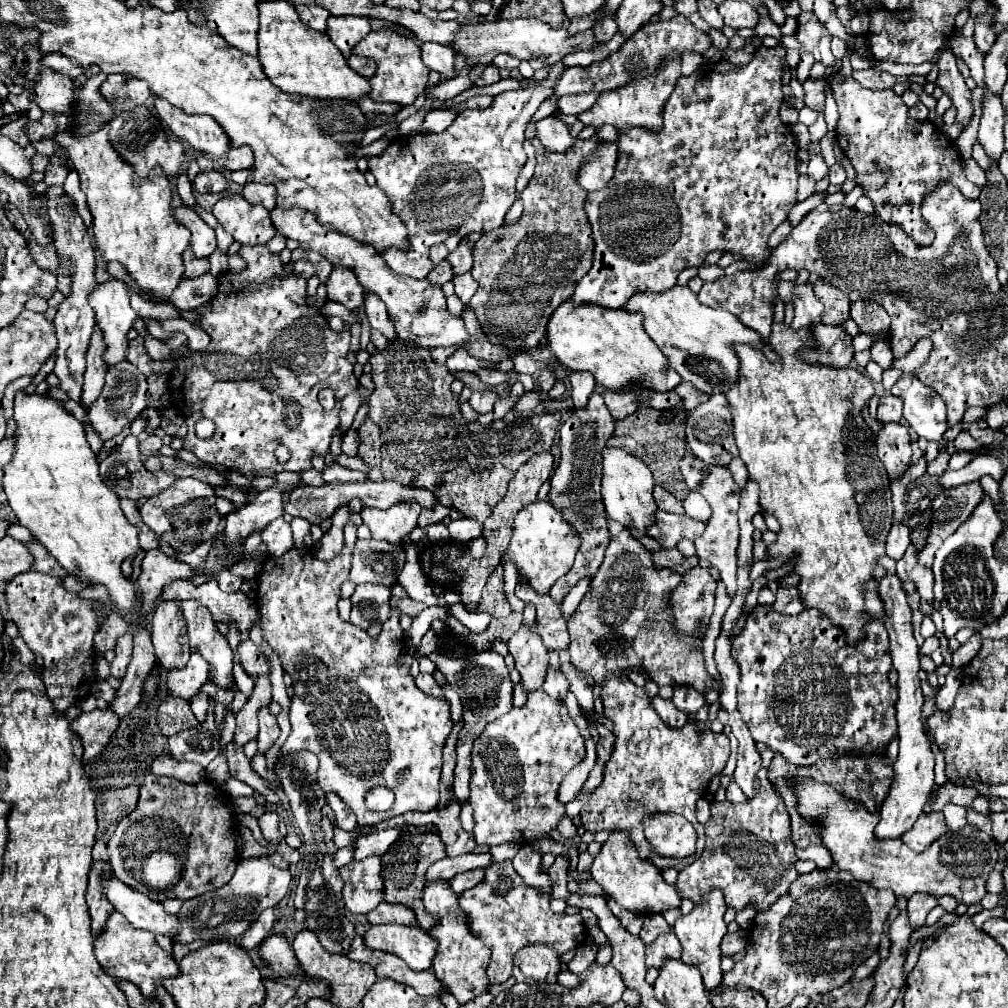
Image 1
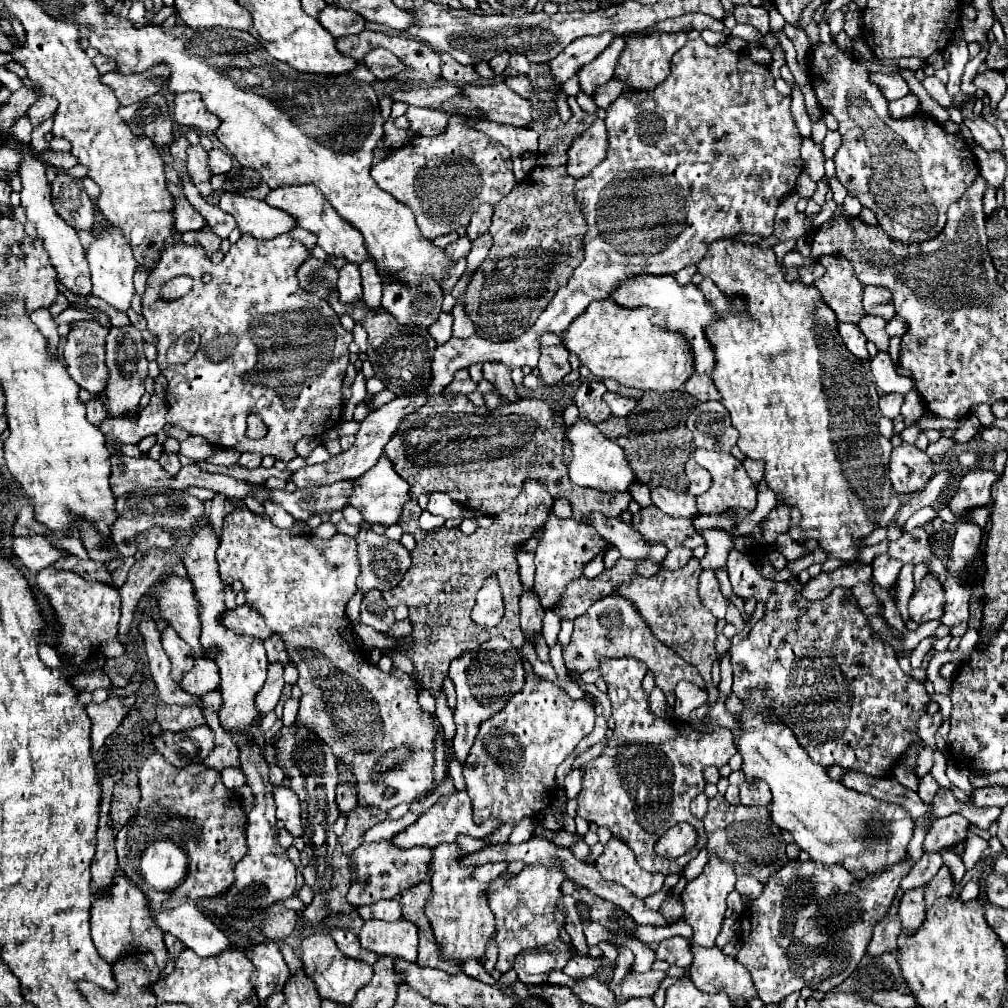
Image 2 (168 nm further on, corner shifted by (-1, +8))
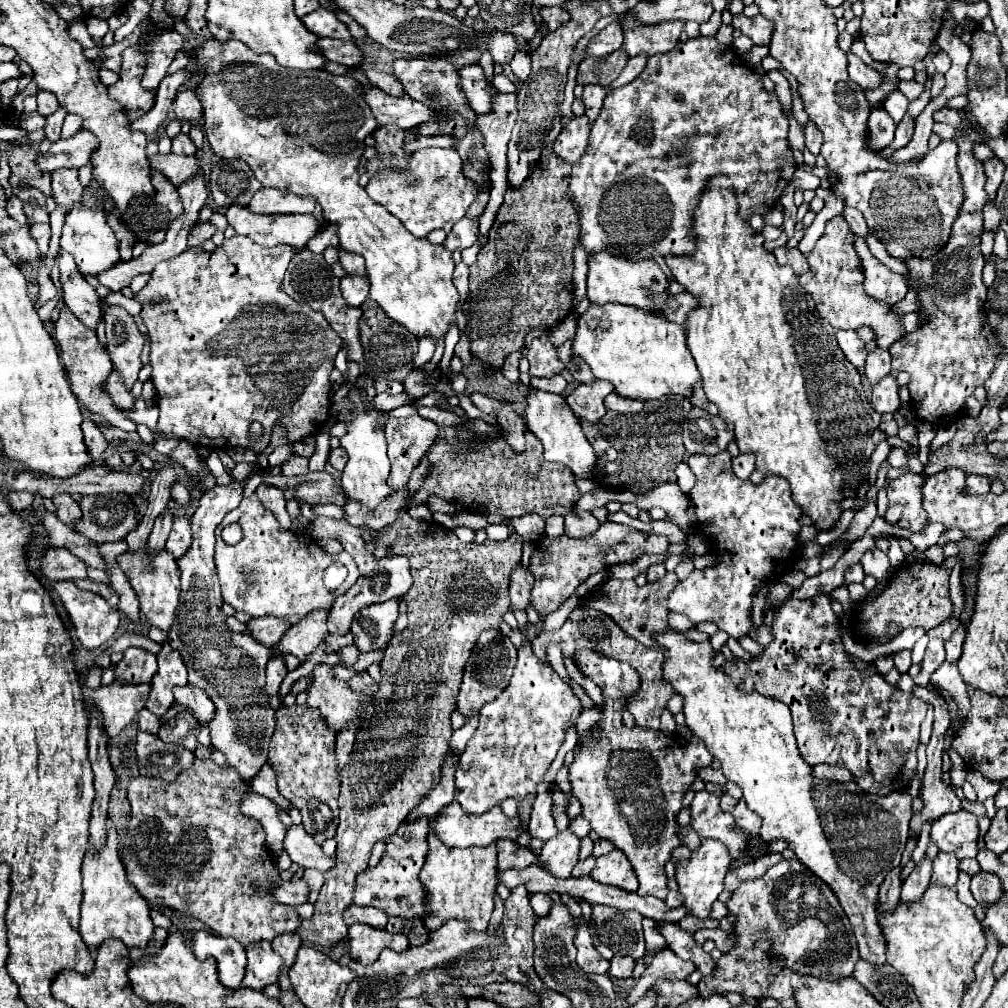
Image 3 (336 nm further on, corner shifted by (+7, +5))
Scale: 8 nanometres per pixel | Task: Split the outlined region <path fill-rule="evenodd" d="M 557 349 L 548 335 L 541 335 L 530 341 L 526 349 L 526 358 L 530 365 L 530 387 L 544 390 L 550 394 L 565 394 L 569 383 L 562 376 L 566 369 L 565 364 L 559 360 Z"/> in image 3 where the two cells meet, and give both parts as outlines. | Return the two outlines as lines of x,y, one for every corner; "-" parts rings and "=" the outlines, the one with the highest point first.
547,334
530,341
526,349
526,358
532,377
552,378
566,369
565,364
559,360
557,349
=
562,373
557,374
557,376
552,376
552,378
531,377
530,382
530,387
532,388
558,395
565,394
565,390
569,386
568,381
565,380

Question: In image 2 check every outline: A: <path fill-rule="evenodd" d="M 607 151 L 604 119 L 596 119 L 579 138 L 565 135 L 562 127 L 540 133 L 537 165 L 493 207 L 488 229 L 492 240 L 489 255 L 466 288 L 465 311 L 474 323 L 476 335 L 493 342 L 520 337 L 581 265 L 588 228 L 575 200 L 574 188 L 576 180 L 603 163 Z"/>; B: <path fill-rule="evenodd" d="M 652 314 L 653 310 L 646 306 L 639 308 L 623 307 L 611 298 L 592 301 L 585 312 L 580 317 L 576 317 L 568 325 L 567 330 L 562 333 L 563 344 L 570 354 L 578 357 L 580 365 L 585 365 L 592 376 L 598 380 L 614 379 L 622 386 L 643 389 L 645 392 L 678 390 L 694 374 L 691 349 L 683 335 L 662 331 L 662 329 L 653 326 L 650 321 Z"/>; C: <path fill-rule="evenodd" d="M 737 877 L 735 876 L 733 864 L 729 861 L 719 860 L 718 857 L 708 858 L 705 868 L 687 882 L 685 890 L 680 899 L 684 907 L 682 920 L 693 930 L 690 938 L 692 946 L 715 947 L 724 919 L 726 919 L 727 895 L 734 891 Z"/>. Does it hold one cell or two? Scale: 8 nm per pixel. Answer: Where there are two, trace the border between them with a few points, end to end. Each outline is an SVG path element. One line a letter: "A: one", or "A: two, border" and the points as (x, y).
A: two, border (574, 138), (567, 149), (565, 169), (576, 179)
B: one
C: one

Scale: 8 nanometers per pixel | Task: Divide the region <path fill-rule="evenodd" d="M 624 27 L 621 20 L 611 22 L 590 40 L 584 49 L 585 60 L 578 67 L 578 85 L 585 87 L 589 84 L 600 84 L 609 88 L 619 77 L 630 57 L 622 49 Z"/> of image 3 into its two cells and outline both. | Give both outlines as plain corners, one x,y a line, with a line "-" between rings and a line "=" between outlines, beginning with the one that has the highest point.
621,20
611,22
601,33
595,35
584,49
584,55
606,56
623,47
624,27
=
619,49
606,56
586,55
578,67
576,76
578,85
585,87
589,84
600,84
609,88
610,84
619,77
629,61
629,54

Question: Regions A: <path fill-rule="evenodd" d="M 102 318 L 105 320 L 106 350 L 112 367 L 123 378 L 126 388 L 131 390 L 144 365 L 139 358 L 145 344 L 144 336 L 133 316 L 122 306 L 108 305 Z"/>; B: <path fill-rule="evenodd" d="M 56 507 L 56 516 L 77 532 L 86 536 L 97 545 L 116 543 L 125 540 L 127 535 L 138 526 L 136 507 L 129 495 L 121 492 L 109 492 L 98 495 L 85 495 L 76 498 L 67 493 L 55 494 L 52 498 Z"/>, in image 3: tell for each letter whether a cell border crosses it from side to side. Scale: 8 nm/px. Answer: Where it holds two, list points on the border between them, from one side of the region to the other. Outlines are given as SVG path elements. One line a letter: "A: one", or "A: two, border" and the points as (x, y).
A: one
B: two, border (79, 498), (81, 515), (73, 522), (76, 528)

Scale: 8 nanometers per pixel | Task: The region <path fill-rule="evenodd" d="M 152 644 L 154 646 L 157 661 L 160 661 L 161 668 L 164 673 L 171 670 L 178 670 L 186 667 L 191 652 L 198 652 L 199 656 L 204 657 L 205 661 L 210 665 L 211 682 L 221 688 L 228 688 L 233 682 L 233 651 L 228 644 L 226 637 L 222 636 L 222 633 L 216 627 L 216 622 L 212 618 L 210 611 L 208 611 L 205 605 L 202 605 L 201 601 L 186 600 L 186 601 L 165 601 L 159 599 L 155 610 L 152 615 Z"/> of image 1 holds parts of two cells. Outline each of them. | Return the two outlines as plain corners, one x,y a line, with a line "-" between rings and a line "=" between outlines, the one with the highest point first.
159,599
152,615
152,644
164,673
186,667
191,651
184,632
179,601
=
186,600
179,605
187,644
210,665
211,682
228,688
233,682
233,651
226,637
216,627
210,611
201,601

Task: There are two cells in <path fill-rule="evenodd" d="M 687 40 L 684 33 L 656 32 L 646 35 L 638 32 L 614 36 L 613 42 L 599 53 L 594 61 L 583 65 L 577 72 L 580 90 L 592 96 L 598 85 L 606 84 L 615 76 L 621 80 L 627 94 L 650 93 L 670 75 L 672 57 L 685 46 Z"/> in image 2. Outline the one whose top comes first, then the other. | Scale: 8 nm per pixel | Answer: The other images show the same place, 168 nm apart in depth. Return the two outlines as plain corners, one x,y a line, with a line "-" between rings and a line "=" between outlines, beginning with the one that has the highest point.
643,32
630,33
624,36
626,49
619,56
615,69
615,78
621,80
624,85
624,92
627,94
650,93
657,85
663,83
670,75
670,66
673,55
682,49
687,43
687,36
684,33
656,32
652,35
=
614,36
613,42
599,53
594,61
583,65
577,72
580,90
592,96
598,85
609,82
614,77
619,56
624,49
626,49
624,36

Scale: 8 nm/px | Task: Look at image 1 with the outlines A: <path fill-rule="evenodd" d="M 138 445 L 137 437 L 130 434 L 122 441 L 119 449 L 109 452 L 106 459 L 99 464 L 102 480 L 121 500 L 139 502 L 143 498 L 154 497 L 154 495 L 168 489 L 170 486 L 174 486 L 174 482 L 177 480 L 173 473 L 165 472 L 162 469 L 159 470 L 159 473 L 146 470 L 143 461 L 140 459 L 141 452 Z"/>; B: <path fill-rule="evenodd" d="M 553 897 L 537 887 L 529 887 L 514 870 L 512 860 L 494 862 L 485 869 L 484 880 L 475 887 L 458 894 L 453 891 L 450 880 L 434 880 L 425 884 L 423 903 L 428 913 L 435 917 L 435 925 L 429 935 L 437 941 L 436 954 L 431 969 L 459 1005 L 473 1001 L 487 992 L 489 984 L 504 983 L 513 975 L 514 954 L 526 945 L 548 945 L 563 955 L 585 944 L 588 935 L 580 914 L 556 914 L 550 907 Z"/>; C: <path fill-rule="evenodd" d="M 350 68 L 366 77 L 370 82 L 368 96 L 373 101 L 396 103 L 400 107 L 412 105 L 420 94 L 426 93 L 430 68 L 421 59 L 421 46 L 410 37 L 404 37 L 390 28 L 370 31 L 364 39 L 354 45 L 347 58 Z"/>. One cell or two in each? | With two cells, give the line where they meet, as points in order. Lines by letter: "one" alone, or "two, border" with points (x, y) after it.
A: one
B: two, border (459, 894), (458, 906), (466, 914), (467, 925), (490, 950), (486, 968), (489, 983)
C: two, border (351, 54), (368, 56), (375, 63), (376, 72), (368, 79)

